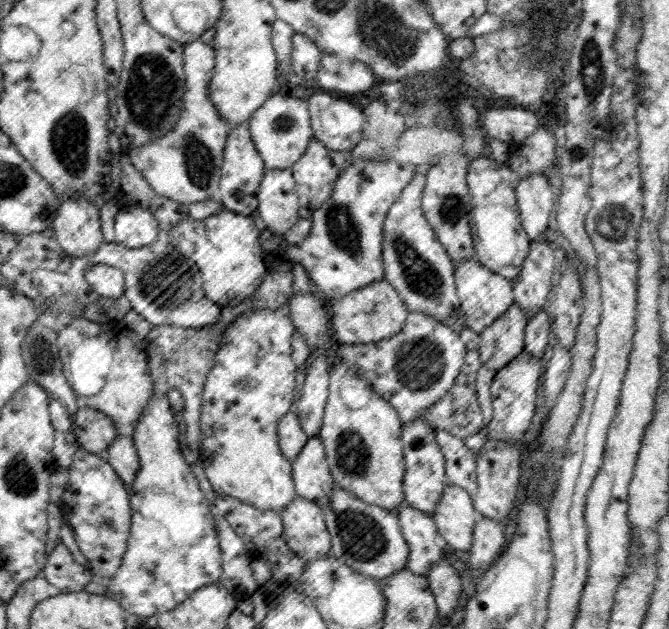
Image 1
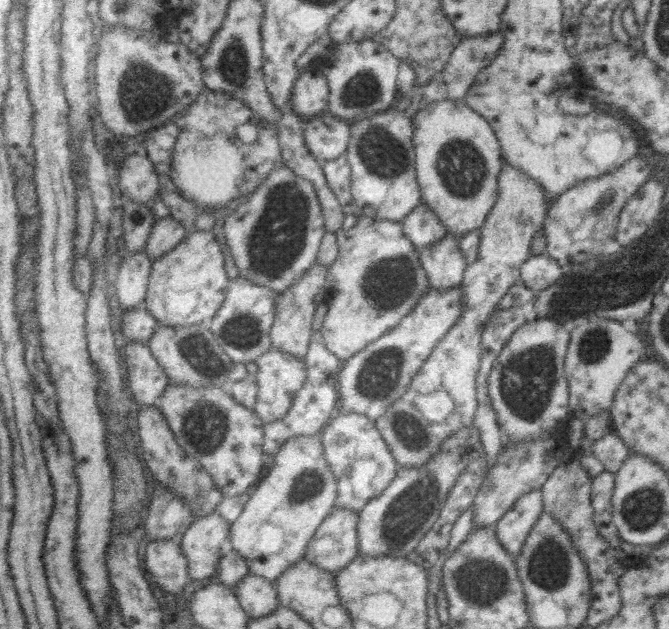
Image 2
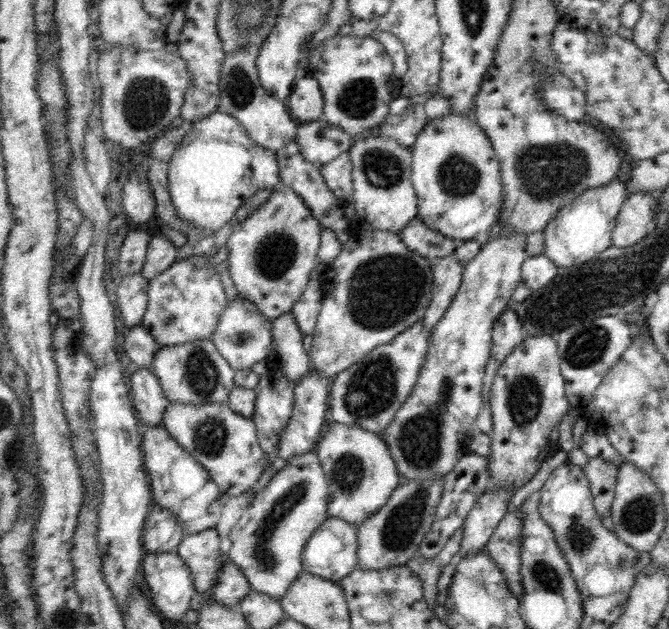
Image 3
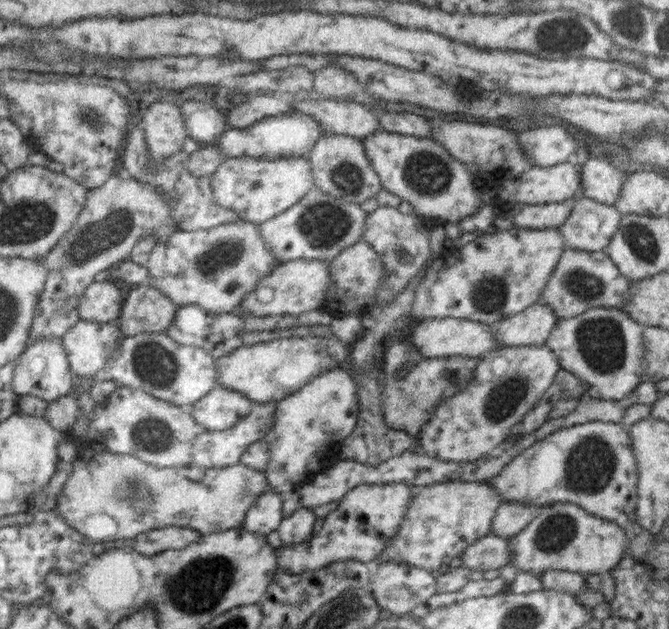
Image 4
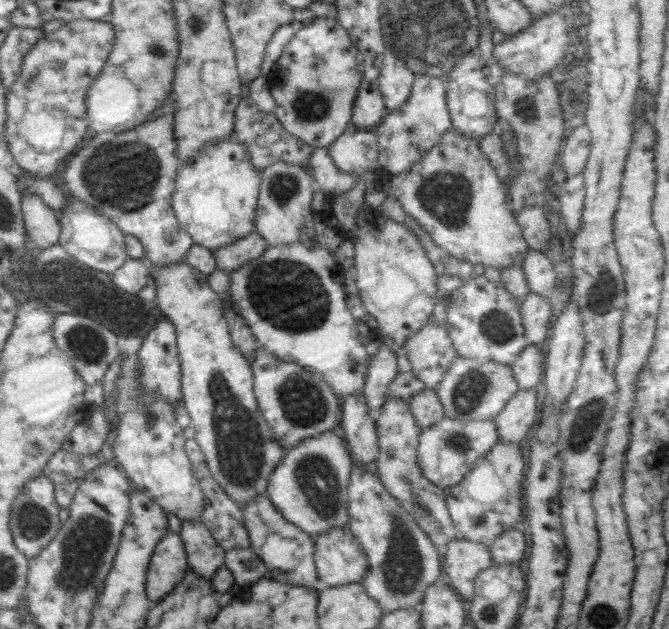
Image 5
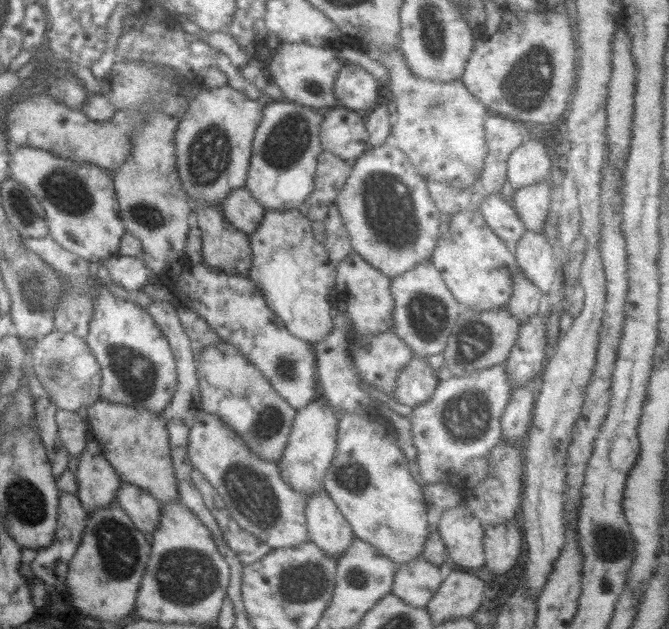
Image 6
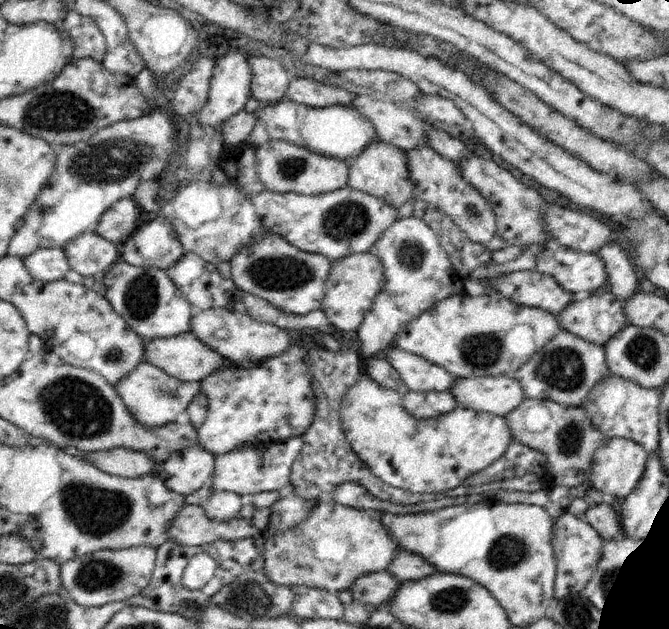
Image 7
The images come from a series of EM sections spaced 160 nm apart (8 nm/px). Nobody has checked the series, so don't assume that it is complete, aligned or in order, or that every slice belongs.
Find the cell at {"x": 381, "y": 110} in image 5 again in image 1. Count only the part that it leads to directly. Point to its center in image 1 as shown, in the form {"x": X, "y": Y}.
{"x": 354, "y": 77}

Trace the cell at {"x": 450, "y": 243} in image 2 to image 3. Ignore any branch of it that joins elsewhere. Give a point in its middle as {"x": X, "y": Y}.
{"x": 446, "y": 273}

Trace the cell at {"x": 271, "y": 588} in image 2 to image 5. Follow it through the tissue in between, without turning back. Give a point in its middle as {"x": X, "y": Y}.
{"x": 402, "y": 626}

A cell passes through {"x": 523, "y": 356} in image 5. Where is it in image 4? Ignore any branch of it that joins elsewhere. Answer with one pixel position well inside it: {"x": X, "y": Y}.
{"x": 293, "y": 134}

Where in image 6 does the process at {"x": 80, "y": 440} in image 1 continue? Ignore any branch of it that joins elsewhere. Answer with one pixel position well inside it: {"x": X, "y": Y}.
{"x": 98, "y": 484}

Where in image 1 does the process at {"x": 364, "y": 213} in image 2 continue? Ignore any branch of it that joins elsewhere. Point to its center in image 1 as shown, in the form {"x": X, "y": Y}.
{"x": 281, "y": 130}

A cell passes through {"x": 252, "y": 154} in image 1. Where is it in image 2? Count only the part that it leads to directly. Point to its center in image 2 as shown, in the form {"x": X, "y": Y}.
{"x": 421, "y": 228}

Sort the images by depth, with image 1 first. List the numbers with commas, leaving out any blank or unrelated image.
1, 7, 4, 6, 2, 3, 5

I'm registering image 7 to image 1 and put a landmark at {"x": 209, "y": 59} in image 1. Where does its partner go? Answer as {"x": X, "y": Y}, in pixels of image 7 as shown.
{"x": 51, "y": 342}

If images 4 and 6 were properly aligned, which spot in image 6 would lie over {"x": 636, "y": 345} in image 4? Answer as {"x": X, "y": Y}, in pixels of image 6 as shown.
{"x": 300, "y": 616}

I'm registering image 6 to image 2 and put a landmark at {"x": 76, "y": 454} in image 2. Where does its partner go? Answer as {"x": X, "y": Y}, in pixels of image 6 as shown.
{"x": 592, "y": 454}

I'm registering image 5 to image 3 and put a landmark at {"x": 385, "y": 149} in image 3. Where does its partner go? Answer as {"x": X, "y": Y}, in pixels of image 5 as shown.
{"x": 283, "y": 149}

